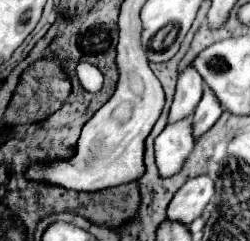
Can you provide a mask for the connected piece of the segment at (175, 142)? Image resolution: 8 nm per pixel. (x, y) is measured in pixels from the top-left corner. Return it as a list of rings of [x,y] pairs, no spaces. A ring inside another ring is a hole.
[[[183,118],[171,122],[163,128],[163,132],[155,138],[155,158],[159,172],[163,176],[171,176],[181,170],[185,158],[193,148],[193,128],[191,118]]]

